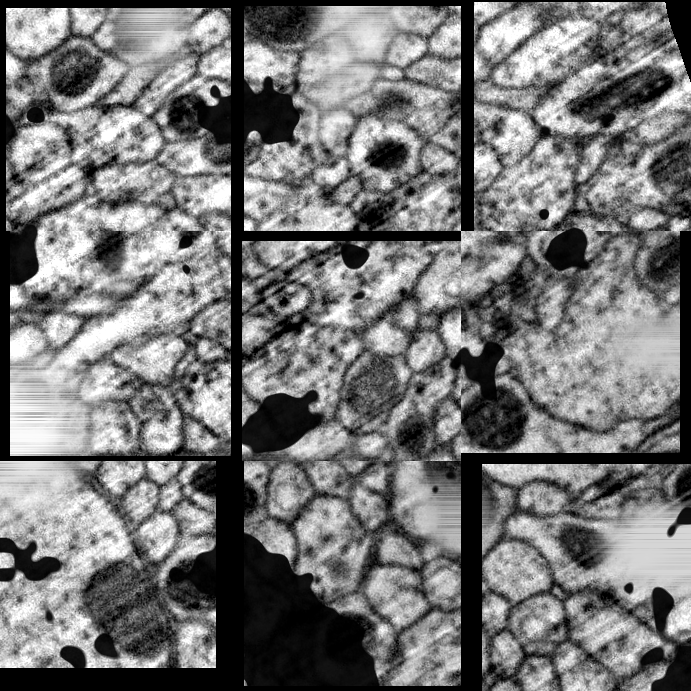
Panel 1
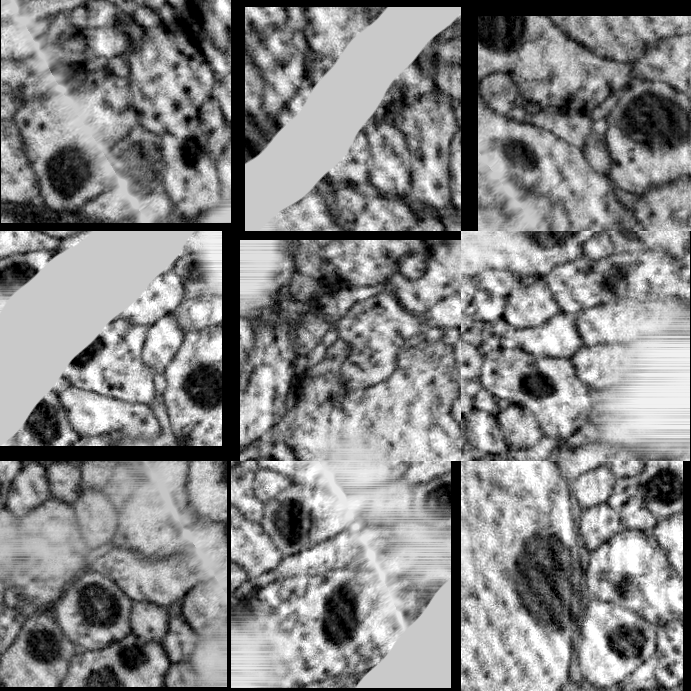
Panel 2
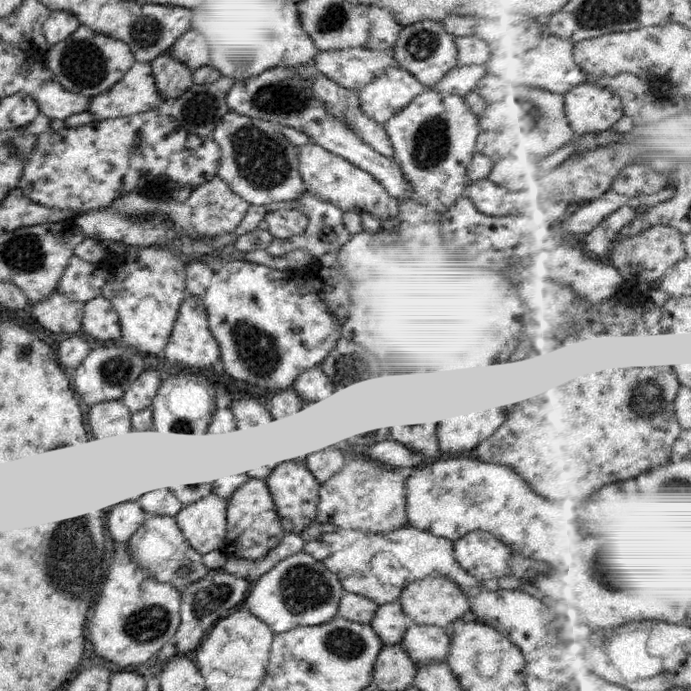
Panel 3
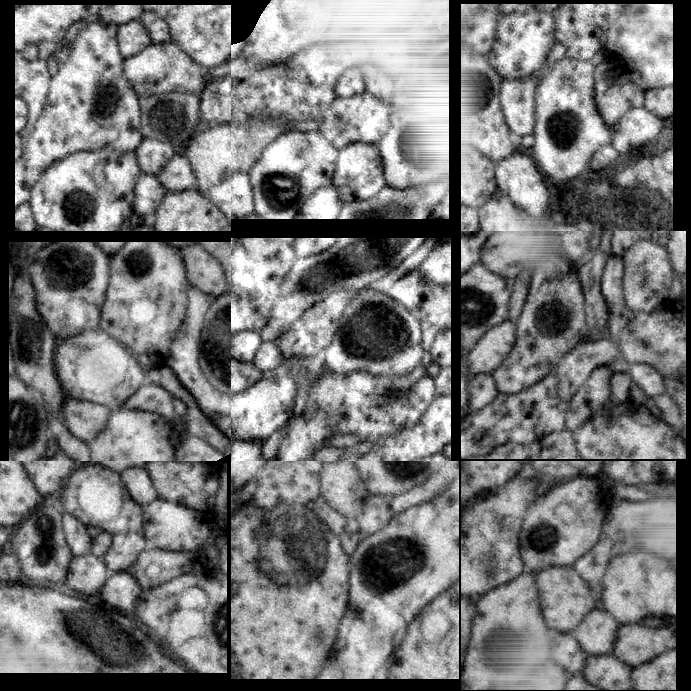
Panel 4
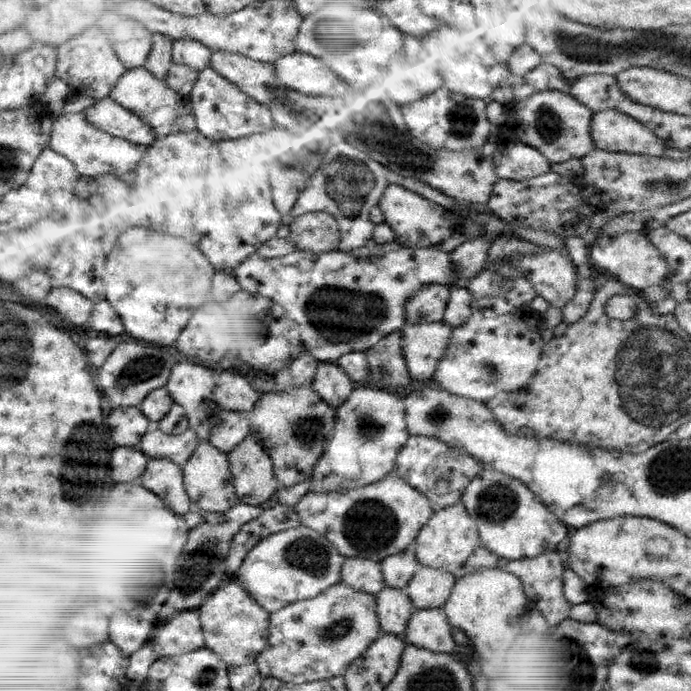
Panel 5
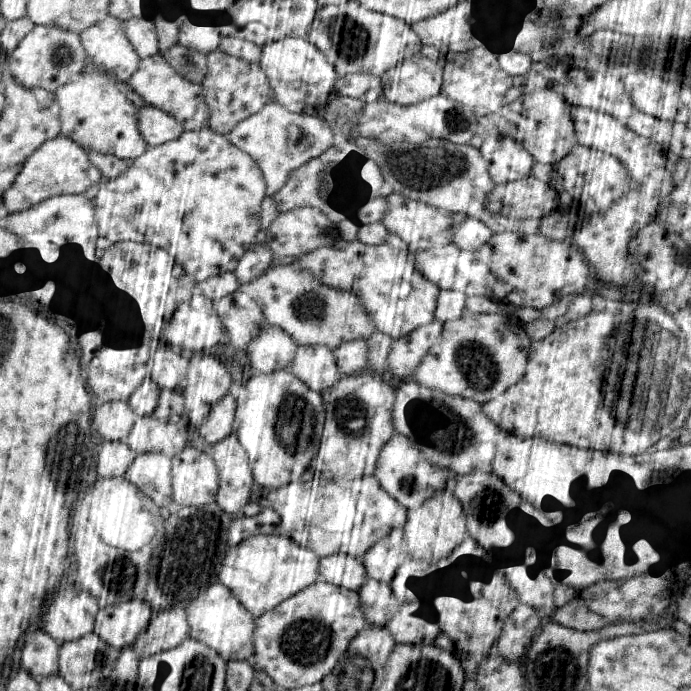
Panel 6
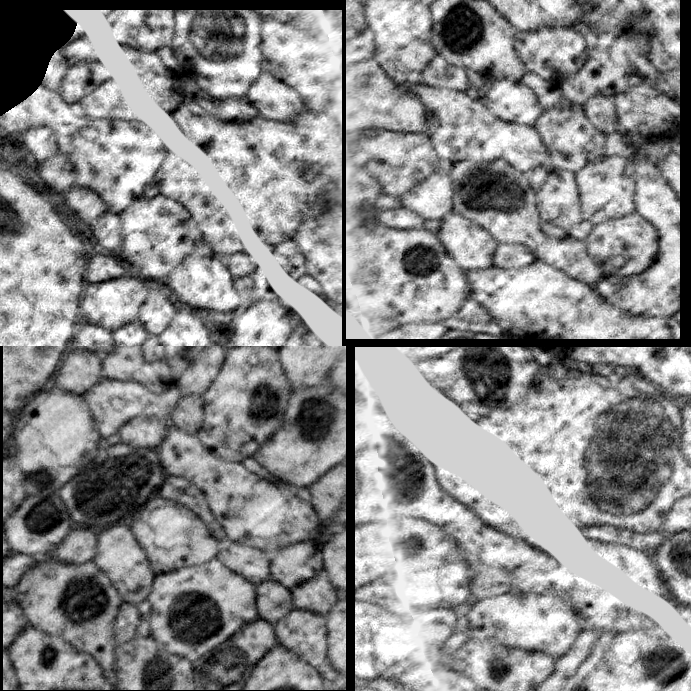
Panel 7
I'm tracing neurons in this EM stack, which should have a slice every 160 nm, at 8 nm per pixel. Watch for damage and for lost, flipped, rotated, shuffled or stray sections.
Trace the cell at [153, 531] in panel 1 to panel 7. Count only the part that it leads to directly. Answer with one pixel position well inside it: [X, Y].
[81, 369]

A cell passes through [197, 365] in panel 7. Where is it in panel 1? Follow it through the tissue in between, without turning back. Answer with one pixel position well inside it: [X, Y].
[289, 488]

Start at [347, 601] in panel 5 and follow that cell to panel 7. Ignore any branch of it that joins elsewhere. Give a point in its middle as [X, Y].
[194, 609]

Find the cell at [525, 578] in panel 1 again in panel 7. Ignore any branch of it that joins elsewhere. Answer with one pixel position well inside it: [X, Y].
[362, 557]

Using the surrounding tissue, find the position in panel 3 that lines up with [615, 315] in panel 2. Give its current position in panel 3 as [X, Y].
[596, 45]

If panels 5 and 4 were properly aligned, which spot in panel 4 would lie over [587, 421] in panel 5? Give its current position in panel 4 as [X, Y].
[292, 627]

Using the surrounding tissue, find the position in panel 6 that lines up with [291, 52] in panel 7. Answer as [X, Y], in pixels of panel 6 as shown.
[175, 85]

